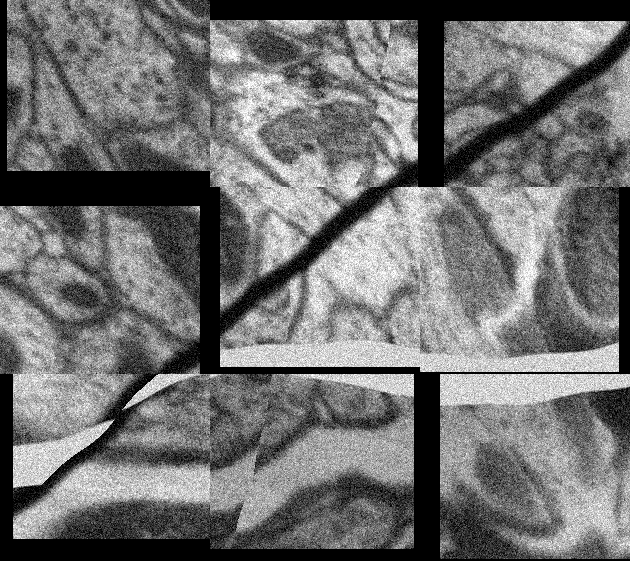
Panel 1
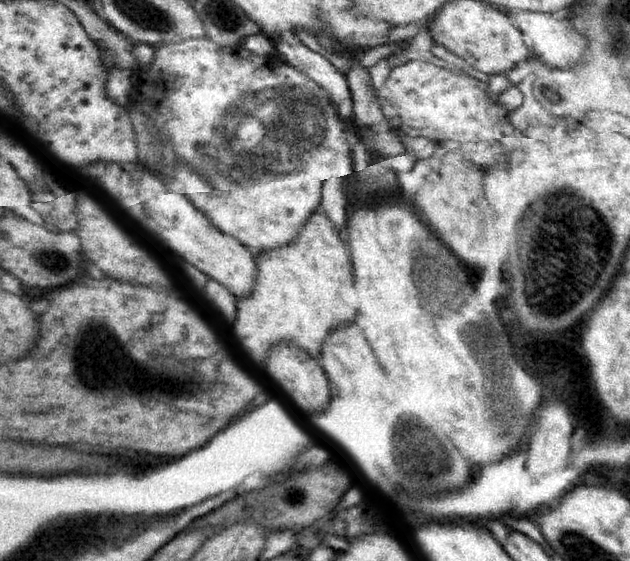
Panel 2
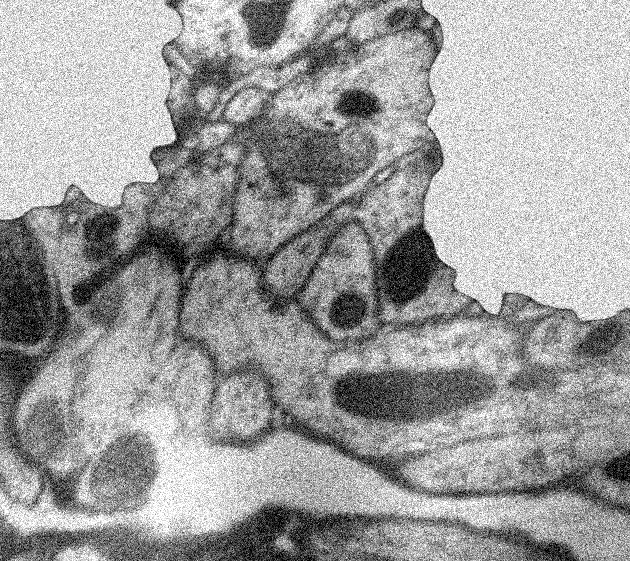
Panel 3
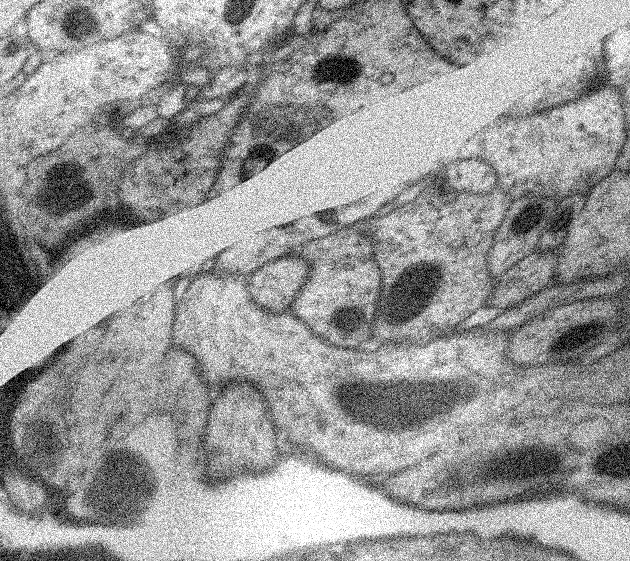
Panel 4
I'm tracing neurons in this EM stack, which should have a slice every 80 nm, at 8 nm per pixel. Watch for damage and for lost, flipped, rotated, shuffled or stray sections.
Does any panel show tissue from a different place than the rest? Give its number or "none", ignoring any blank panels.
none

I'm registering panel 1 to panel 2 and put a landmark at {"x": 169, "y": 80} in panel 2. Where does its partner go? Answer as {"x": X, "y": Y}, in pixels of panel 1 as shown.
{"x": 217, "y": 99}

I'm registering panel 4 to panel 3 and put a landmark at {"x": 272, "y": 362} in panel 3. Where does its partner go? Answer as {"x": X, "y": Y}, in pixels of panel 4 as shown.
{"x": 268, "y": 360}

